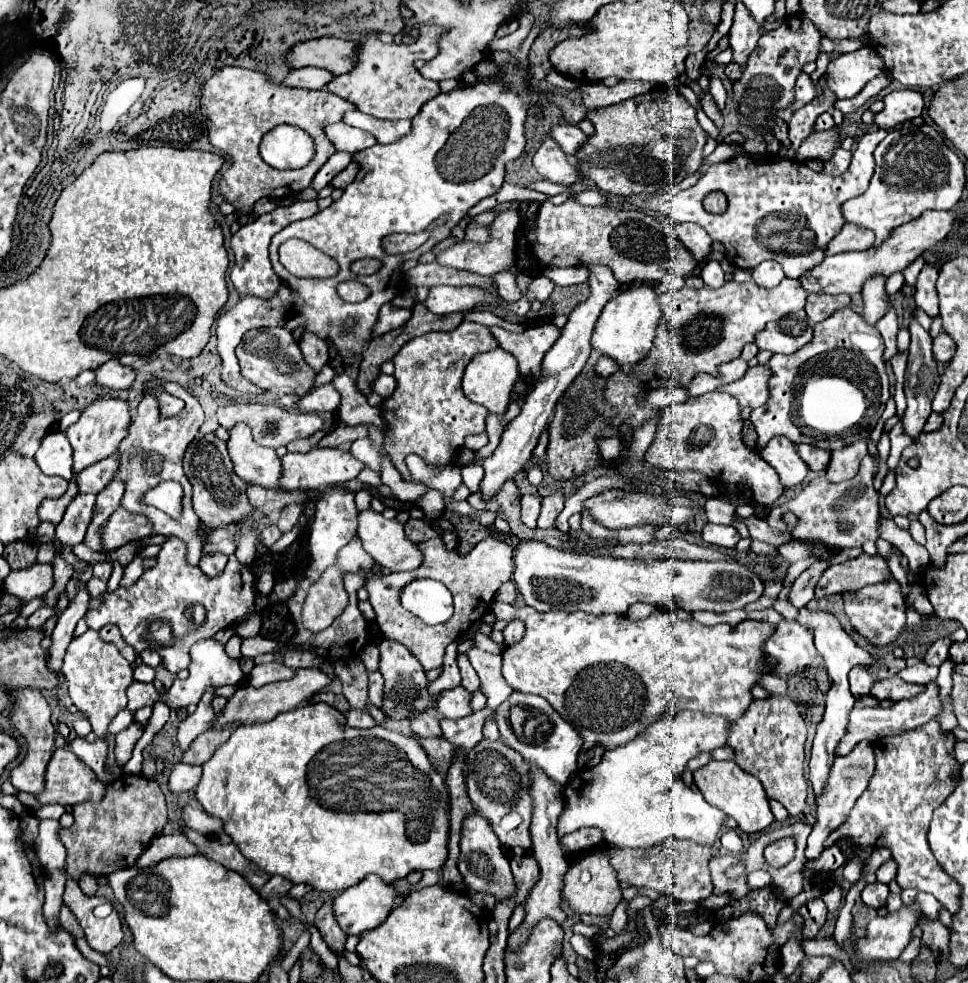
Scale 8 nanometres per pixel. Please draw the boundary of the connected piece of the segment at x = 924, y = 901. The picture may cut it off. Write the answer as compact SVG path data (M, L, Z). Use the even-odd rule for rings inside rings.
M918 893L918 895L916 895L916 903L920 905L922 913L924 913L926 917L930 917L930 919L936 919L938 909L942 907L942 905L940 905L940 901L938 901L936 897L928 895L928 893Z

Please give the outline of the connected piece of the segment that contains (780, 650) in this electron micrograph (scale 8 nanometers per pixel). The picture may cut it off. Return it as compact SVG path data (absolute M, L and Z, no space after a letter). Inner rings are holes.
M782 621L776 633L764 643L764 661L774 677L790 679L808 669L818 651L812 643L812 631L796 621Z

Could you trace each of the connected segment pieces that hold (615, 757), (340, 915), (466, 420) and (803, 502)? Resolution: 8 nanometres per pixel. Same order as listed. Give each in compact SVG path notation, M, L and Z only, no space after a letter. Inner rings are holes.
M676 711L674 715L664 715L660 721L652 723L632 743L606 751L596 767L578 771L566 785L566 805L558 819L558 837L582 827L598 827L604 831L604 839L610 847L654 847L666 839L690 839L700 845L712 845L722 829L732 829L736 823L720 809L708 805L706 799L702 799L702 793L696 793L684 785L682 773L692 757L724 747L728 743L728 727L732 727L732 723L722 715Z
M366 875L360 883L348 887L336 895L336 899L334 899L336 921L344 929L346 935L360 935L362 931L374 929L386 921L386 917L390 915L390 911L396 903L396 897L400 897L400 891L392 883L384 883L384 879L380 879L378 875Z
M464 321L454 331L420 335L394 355L396 389L380 405L382 419L386 421L382 449L404 479L412 481L412 473L404 463L406 455L416 453L432 467L446 467L456 461L468 435L486 431L488 409L466 399L462 391L462 373L472 355L490 351L496 345L488 327Z
M866 455L860 463L860 471L856 473L856 477L842 481L842 483L828 483L824 477L814 477L794 499L772 507L770 515L766 517L768 525L778 529L778 531L786 531L786 525L782 523L782 515L784 511L792 511L800 517L800 523L794 527L792 535L796 535L796 539L792 539L792 543L784 543L784 547L780 547L780 555L784 557L786 563L796 563L800 559L808 557L808 537L816 537L822 543L828 543L828 547L836 547L836 549L850 549L850 547L862 547L866 541L876 541L878 539L878 491L874 489L874 475L878 471L880 465L880 455ZM840 523L848 523L850 529L840 529Z

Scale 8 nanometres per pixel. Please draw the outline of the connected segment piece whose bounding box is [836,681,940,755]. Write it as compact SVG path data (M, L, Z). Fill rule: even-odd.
M930 681L928 685L924 685L924 691L914 699L902 699L892 703L888 709L884 707L860 707L854 705L852 713L850 713L850 723L848 723L848 733L844 735L844 739L840 741L836 755L848 755L856 743L868 739L868 741L876 741L882 737L890 737L890 735L900 735L904 731L910 731L914 727L920 727L924 723L928 723L930 719L934 719L934 715L940 715L940 687L936 681Z

